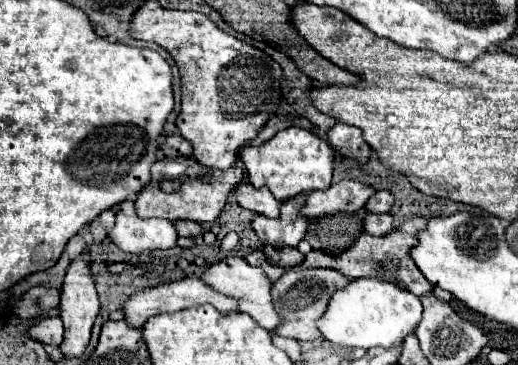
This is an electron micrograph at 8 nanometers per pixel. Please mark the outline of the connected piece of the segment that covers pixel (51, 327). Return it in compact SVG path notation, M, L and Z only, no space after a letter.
M44 318L44 320L36 322L34 326L30 326L30 330L26 334L30 334L30 338L34 338L42 344L56 344L58 346L64 340L62 320L60 318Z

